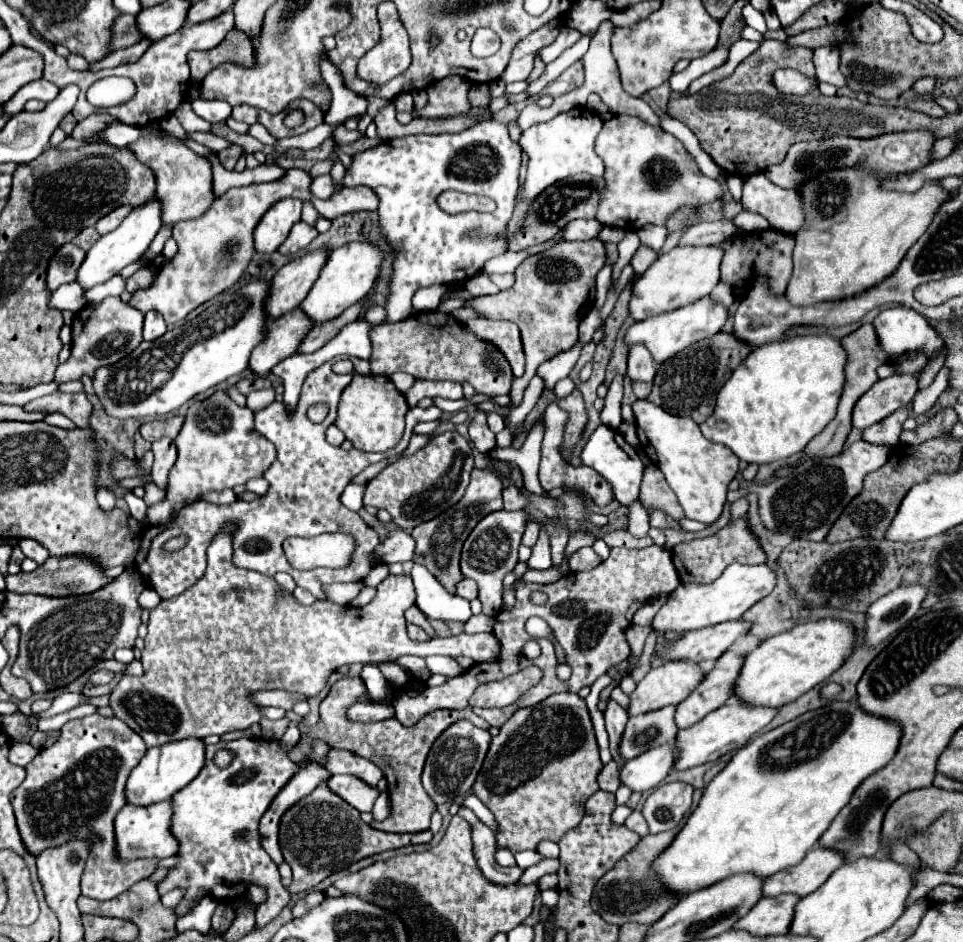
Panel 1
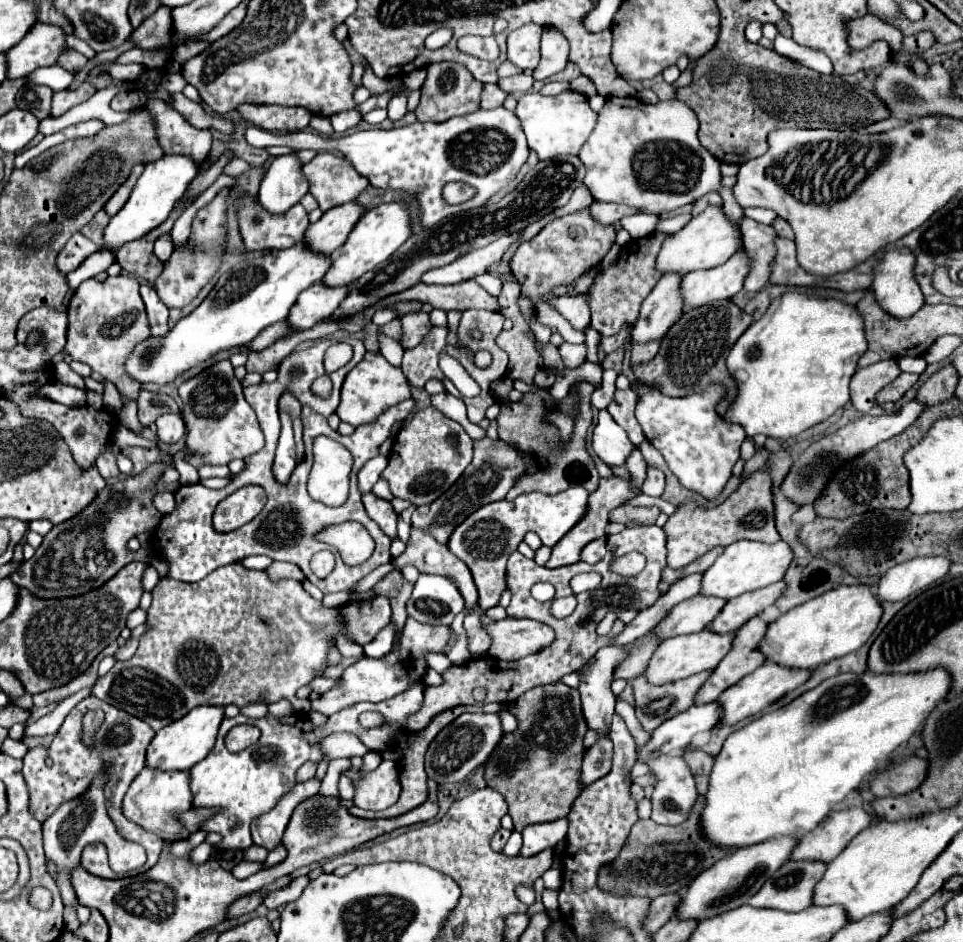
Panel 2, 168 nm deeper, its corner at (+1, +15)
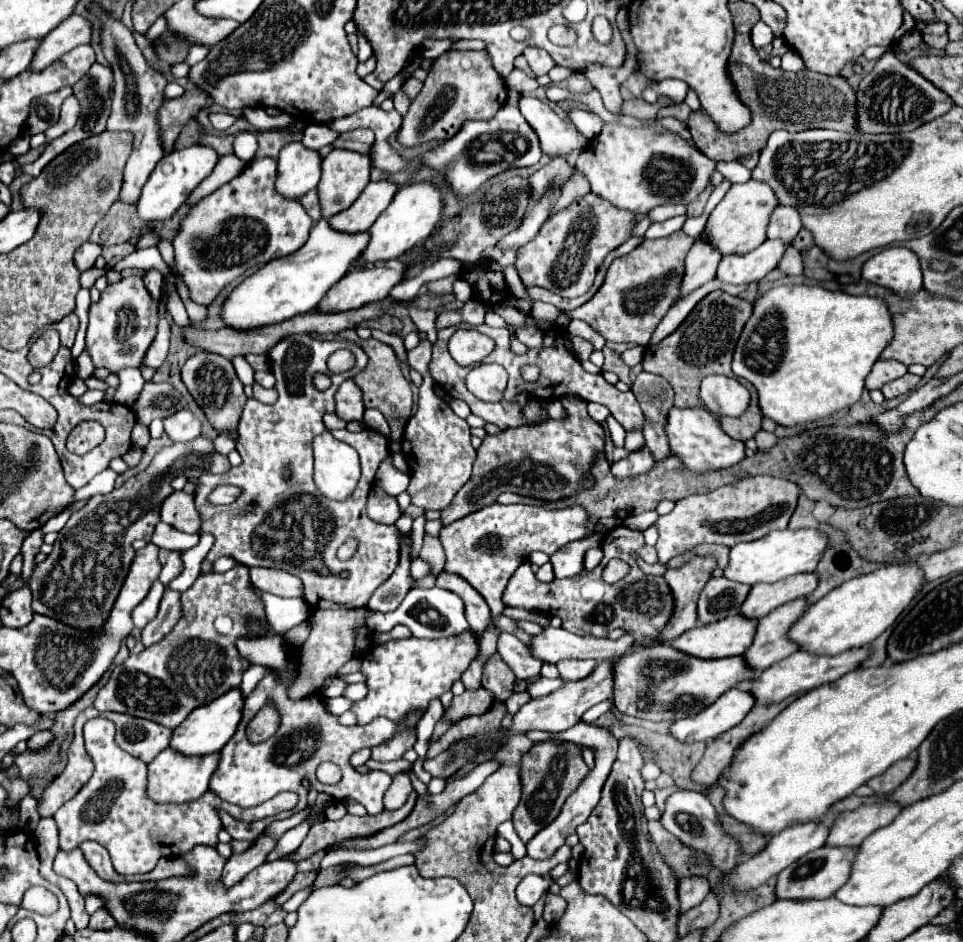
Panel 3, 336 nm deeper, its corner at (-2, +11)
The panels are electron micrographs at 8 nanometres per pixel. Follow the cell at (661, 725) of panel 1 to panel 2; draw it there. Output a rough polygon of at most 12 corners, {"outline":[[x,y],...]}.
{"outline":[[711,671],[661,687],[637,677],[635,713],[651,733],[689,709]]}

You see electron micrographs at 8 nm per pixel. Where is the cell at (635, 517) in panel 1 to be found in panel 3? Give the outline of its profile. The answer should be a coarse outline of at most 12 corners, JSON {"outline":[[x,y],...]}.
{"outline":[[640,429],[626,435],[626,449],[634,451],[644,445]]}

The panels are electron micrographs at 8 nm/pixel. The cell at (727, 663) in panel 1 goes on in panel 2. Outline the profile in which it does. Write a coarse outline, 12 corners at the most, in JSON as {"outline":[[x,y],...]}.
{"outline":[[753,617],[735,631],[729,653],[695,695],[713,703],[763,665],[757,643],[767,623]]}

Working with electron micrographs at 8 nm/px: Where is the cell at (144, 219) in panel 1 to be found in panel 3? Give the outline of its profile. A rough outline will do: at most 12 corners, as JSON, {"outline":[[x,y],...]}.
{"outline":[[208,145],[164,155],[138,199],[144,223],[164,221],[218,163]]}

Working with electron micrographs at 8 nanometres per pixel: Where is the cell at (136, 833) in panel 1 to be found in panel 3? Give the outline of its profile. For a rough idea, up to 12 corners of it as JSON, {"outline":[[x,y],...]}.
{"outline":[[172,747],[148,765],[148,795],[186,803],[208,791],[220,753]]}

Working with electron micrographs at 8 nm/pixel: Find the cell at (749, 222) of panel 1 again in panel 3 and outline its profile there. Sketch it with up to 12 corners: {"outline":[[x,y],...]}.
{"outline":[[778,207],[770,239],[792,241],[802,229],[798,209]]}

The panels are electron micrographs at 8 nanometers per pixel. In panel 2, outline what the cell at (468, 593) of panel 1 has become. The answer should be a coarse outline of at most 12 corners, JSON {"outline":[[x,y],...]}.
{"outline":[[413,529],[407,549],[391,559],[395,569],[455,581],[467,607],[477,589],[467,565],[429,533]]}

